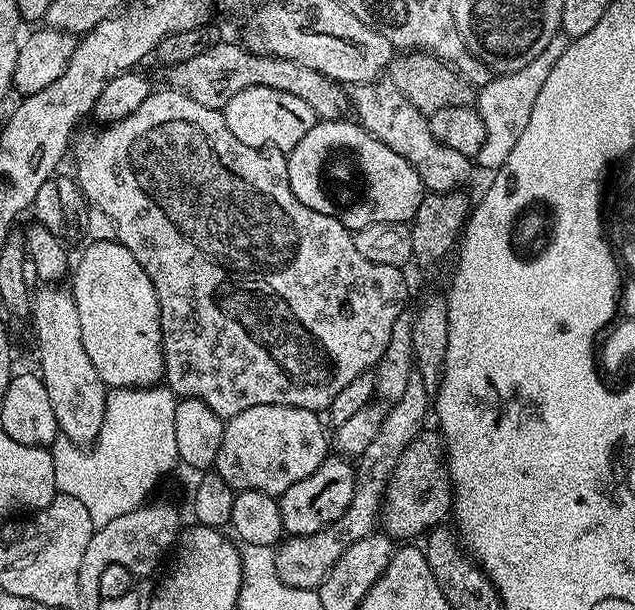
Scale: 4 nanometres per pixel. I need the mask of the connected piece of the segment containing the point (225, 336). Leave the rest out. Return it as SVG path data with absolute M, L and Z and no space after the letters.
M164 89L158 94L157 91L149 93L147 100L143 100L143 104L139 104L131 116L106 125L102 134L79 143L75 171L86 199L111 216L117 229L116 241L123 243L131 256L139 260L143 272L147 272L155 288L161 313L161 351L165 354L164 385L181 398L198 398L222 420L239 416L239 412L247 412L247 408L255 408L259 404L294 406L315 411L329 407L335 396L339 396L339 392L343 392L343 388L355 380L355 376L372 371L383 356L383 348L387 348L387 340L391 340L391 328L395 320L399 320L399 316L407 310L402 271L396 266L374 264L367 260L367 256L359 256L359 248L355 248L353 243L353 234L339 219L323 216L299 201L295 192L291 192L286 151L248 146L243 144L243 140L235 140L235 132L227 128L221 110L195 104L195 100L179 90Z

